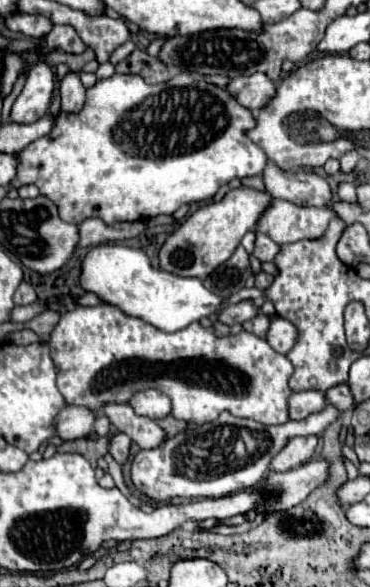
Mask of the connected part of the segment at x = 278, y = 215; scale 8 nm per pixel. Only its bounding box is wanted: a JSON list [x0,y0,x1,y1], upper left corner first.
[257,200,335,244]

